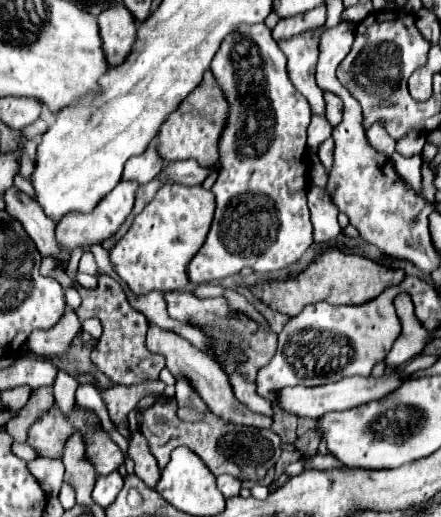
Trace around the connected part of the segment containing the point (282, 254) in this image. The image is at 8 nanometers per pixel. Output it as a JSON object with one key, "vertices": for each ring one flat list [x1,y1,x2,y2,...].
{"vertices":[[266,24,238,26,230,38,222,40,212,60,212,72,230,104,230,118,222,132,218,150,222,172,212,192,216,196,216,214,206,242,188,264,188,280,204,284,238,274,244,266,256,272,274,272,292,266,312,246,312,224,306,206,308,160,306,160,306,128,310,124,310,106,302,94,294,90,286,72,286,56,272,38]]}

